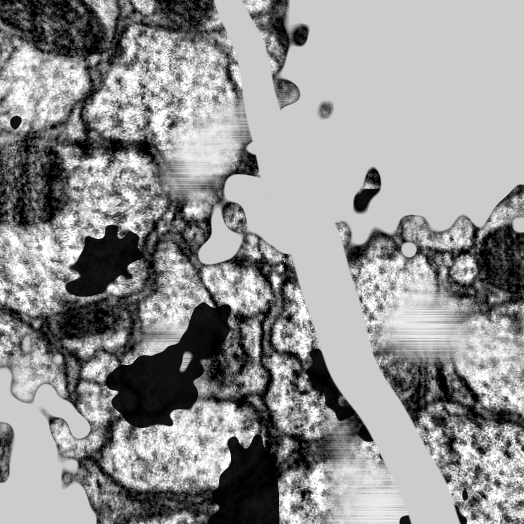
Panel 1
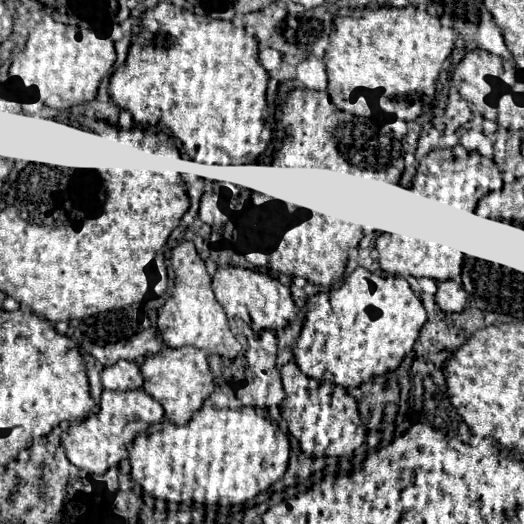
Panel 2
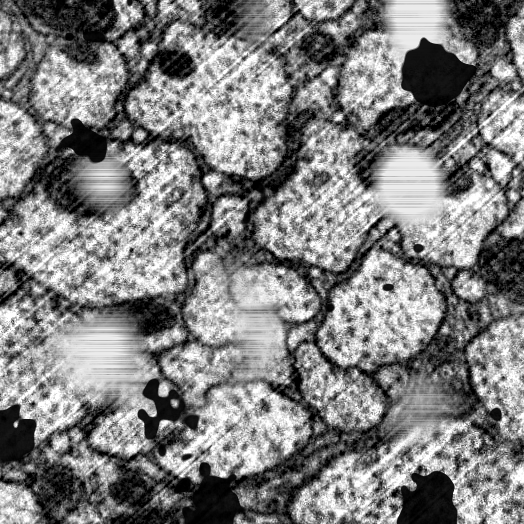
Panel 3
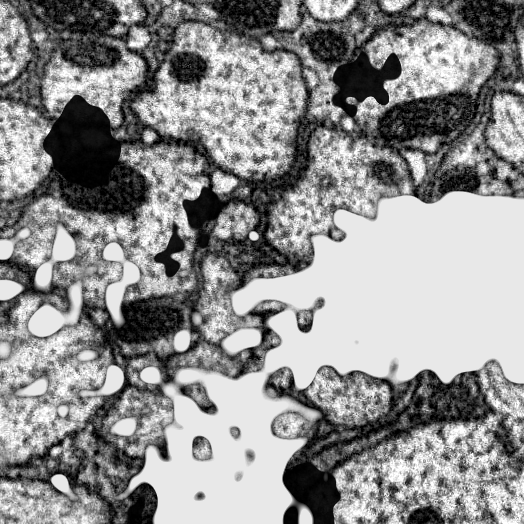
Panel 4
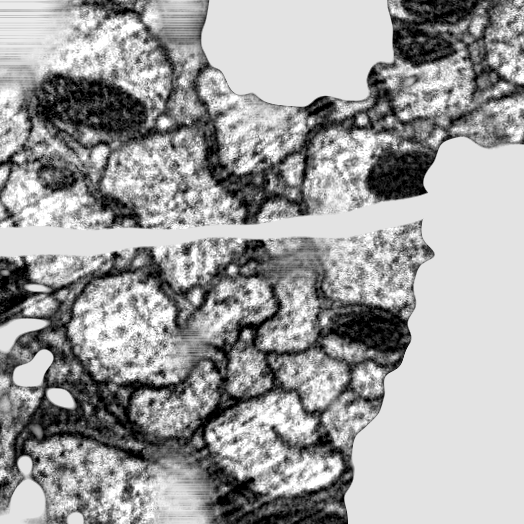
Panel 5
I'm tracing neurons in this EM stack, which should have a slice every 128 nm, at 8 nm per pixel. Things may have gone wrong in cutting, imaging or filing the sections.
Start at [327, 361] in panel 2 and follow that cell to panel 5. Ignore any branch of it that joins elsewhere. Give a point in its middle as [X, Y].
[124, 332]

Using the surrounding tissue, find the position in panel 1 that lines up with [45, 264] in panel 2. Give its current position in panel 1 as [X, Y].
[22, 262]

